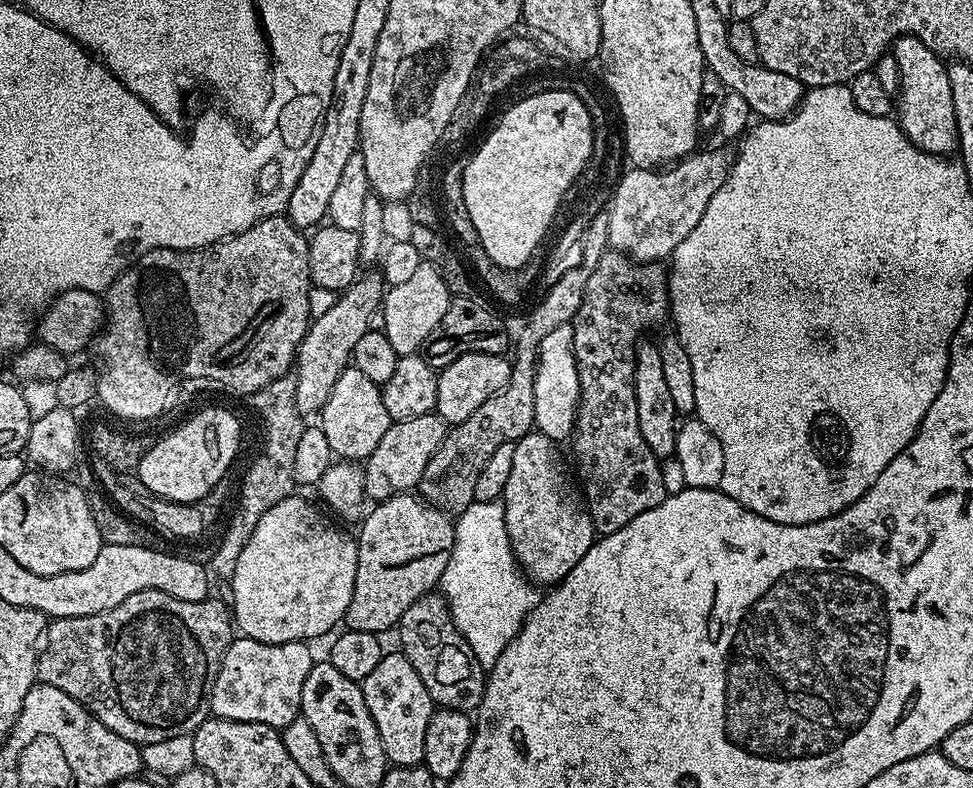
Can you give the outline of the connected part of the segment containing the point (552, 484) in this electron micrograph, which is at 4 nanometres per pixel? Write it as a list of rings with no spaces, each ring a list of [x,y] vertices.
[[[535,430],[527,432],[524,437],[515,441],[514,467],[510,469],[510,479],[506,482],[502,497],[506,530],[519,571],[536,586],[555,586],[564,580],[566,574],[570,574],[570,570],[574,570],[574,566],[582,562],[582,554],[590,550],[592,541],[598,536],[596,527],[592,525],[588,502],[584,499],[581,485],[570,471],[566,456],[564,461],[563,454],[556,448],[559,448],[557,441],[546,438],[546,434]]]

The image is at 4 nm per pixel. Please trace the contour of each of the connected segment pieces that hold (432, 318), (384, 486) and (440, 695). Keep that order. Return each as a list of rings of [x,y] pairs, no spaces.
[[[421,261],[417,272],[401,285],[391,287],[384,295],[383,309],[386,319],[385,334],[394,347],[397,357],[415,355],[422,347],[434,326],[442,320],[451,300],[438,268],[429,261]]]
[[[435,411],[418,414],[418,418],[406,418],[392,423],[390,430],[378,442],[374,454],[363,461],[364,495],[369,501],[379,502],[392,496],[408,494],[419,485],[426,470],[426,462],[440,449],[444,441],[446,425]]]
[[[429,594],[418,598],[418,602],[414,602],[406,614],[402,614],[399,632],[402,655],[410,662],[410,666],[414,666],[414,670],[418,670],[418,678],[422,678],[433,705],[475,713],[484,697],[486,669],[478,662],[478,658],[474,658],[470,642],[462,638],[443,595]]]

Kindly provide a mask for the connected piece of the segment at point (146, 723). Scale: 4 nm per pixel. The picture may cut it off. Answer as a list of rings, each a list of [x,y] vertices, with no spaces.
[[[138,590],[138,594],[130,594],[130,598],[118,602],[114,610],[102,610],[102,614],[86,614],[82,618],[55,617],[44,630],[42,647],[36,657],[36,678],[41,684],[58,686],[62,694],[70,694],[70,698],[78,701],[84,709],[98,718],[114,734],[122,734],[135,744],[149,744],[150,742],[162,742],[166,738],[178,738],[195,732],[203,720],[209,719],[212,707],[212,687],[214,678],[218,674],[218,666],[222,662],[225,650],[234,639],[234,621],[229,605],[215,598],[199,600],[198,602],[182,602],[182,598],[174,598],[162,590]]]

